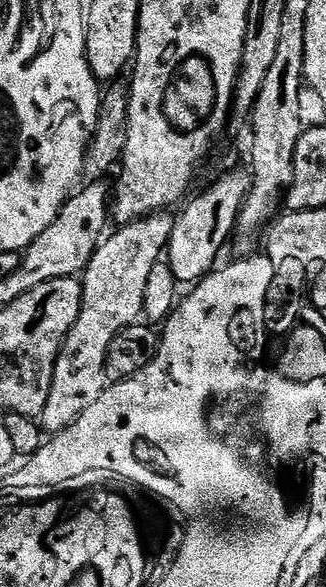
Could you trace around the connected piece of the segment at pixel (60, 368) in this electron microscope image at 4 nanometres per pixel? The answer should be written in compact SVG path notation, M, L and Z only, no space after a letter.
M170 214L146 215L133 223L124 223L112 230L100 242L95 256L89 261L86 271L81 276L83 300L81 313L69 329L63 342L57 365L53 369L53 385L49 389L49 401L41 416L44 432L63 431L101 397L109 384L107 381L107 354L113 337L125 328L140 322L144 314L146 282L155 263L164 258L167 242L171 240L171 230L175 224Z

